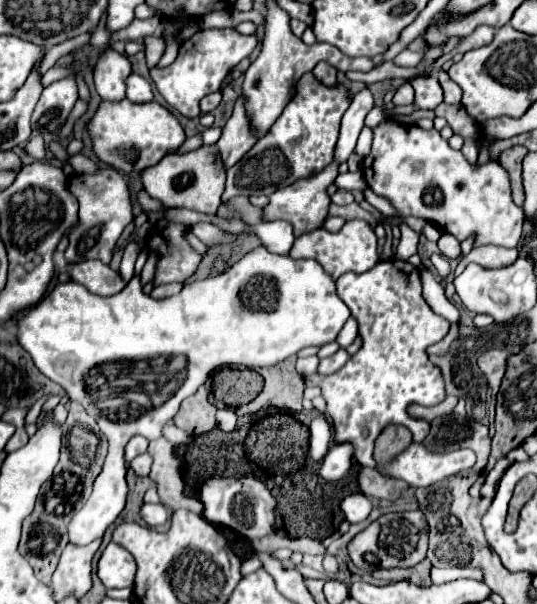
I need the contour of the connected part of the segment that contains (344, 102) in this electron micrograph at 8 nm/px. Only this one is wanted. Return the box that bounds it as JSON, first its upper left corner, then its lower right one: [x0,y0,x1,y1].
[222,73,350,201]

